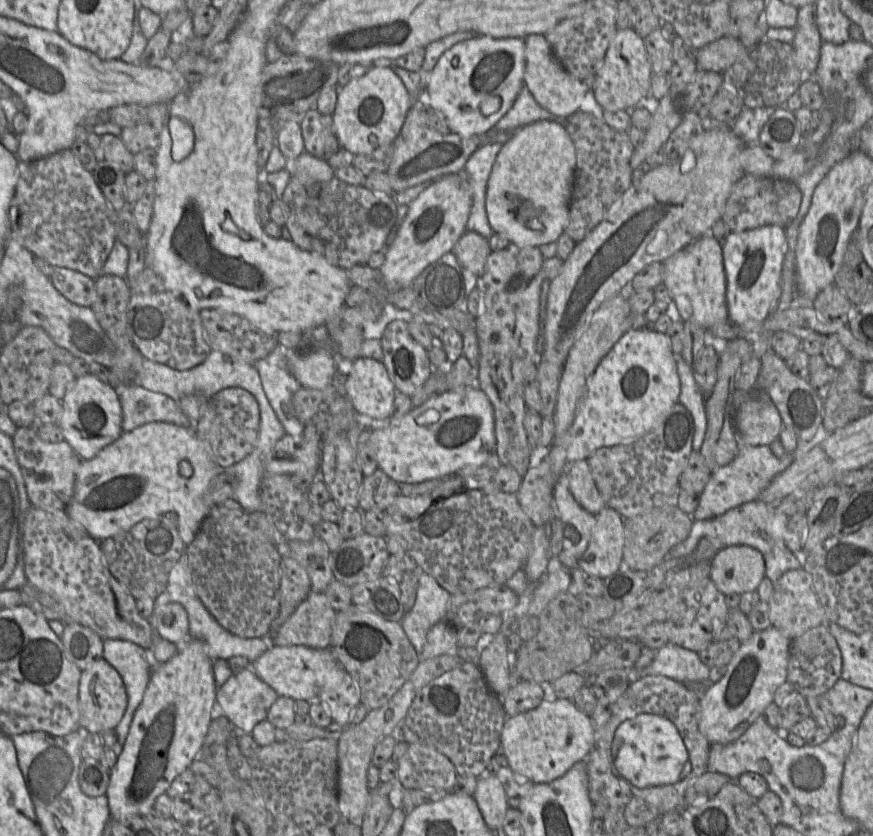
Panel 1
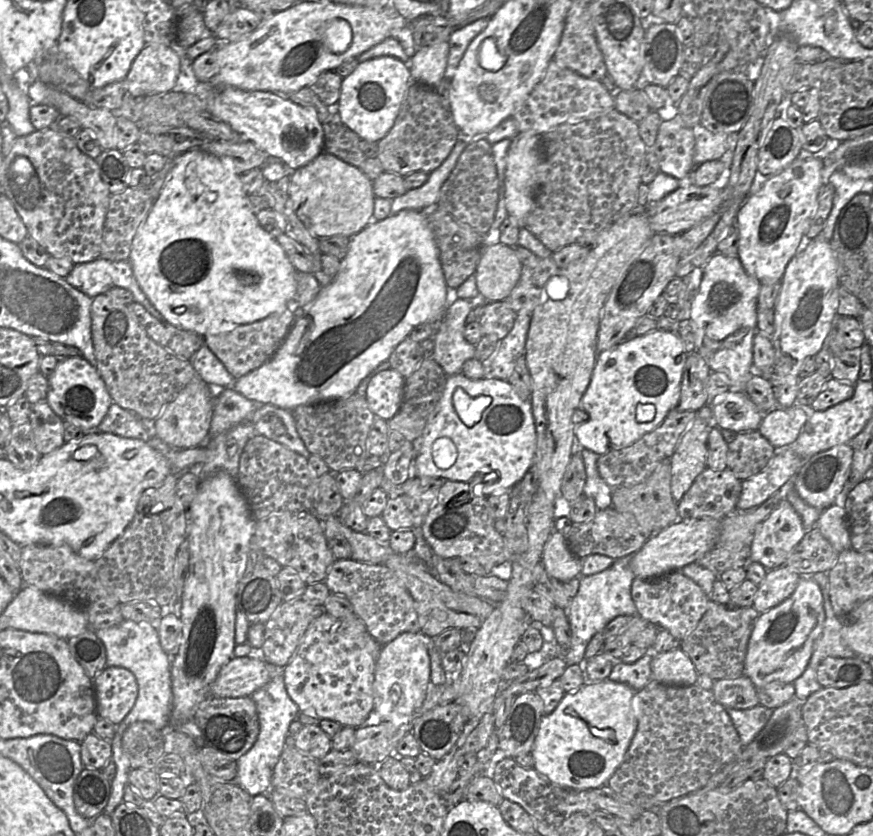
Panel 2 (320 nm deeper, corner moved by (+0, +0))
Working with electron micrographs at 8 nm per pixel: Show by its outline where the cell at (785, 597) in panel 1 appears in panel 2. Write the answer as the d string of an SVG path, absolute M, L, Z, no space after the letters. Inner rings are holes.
M780 566L767 571L758 585L752 607L762 614L779 605L796 589L800 575L787 566Z

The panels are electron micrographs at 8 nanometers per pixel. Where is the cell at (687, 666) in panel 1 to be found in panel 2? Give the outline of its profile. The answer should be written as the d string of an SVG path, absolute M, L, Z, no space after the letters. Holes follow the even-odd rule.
M651 646L647 648L647 654L634 663L616 661L608 678L614 682L627 684L634 691L641 690L653 680L650 663L654 654Z

